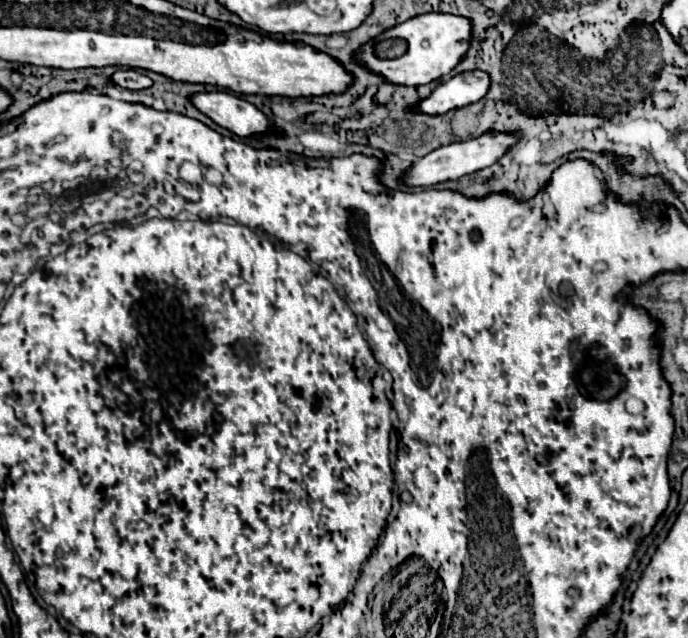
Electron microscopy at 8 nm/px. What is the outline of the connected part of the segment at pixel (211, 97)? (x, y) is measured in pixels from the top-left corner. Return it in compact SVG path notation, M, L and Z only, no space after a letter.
M198 92L192 94L190 100L202 114L212 118L218 126L228 128L236 136L274 132L268 118L254 104L230 92Z

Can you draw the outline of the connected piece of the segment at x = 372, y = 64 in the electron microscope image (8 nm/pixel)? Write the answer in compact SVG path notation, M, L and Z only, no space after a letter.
M434 12L420 14L382 34L382 40L388 40L388 38L406 40L408 42L406 54L402 54L400 58L394 58L394 60L382 60L374 54L374 46L376 46L376 40L374 40L358 50L356 62L364 64L366 68L370 68L376 74L382 74L392 84L404 84L404 86L428 84L428 82L438 80L444 74L448 74L462 60L462 56L466 56L466 48L470 48L470 28L472 28L472 24L464 16L442 14L442 12L440 14L434 14Z

